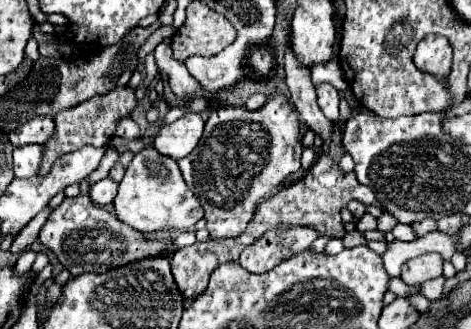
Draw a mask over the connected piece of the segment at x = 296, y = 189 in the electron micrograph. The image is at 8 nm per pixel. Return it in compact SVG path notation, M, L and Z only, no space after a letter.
M321 152L317 162L305 172L305 176L299 182L279 190L275 196L271 196L271 198L267 198L265 202L259 204L259 208L255 212L255 218L251 220L249 228L243 232L243 236L233 240L231 246L245 248L253 240L257 240L265 230L275 228L275 226L289 226L289 224L317 226L321 230L321 234L333 234L335 238L343 238L345 228L343 228L339 212L341 212L341 208L347 206L347 202L351 198L359 200L363 204L379 204L375 194L367 186L357 182L357 176L353 172L351 174L343 172L335 160L331 160L329 156L325 156L325 152Z

